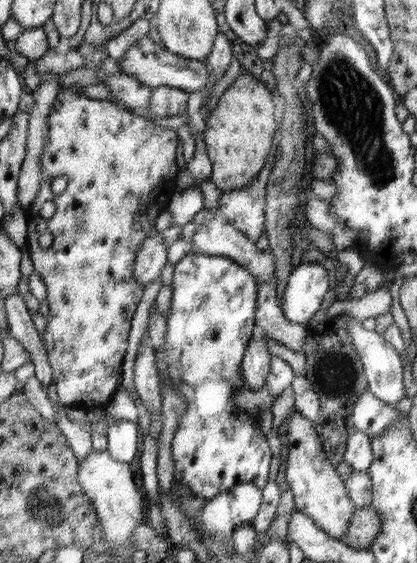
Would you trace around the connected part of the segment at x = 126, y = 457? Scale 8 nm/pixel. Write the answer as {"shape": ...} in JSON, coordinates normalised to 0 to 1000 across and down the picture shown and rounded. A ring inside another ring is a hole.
{"shape":[[[269,744],[254,758],[257,803],[278,817],[312,824],[338,805],[331,799],[331,755],[312,748]]]}

